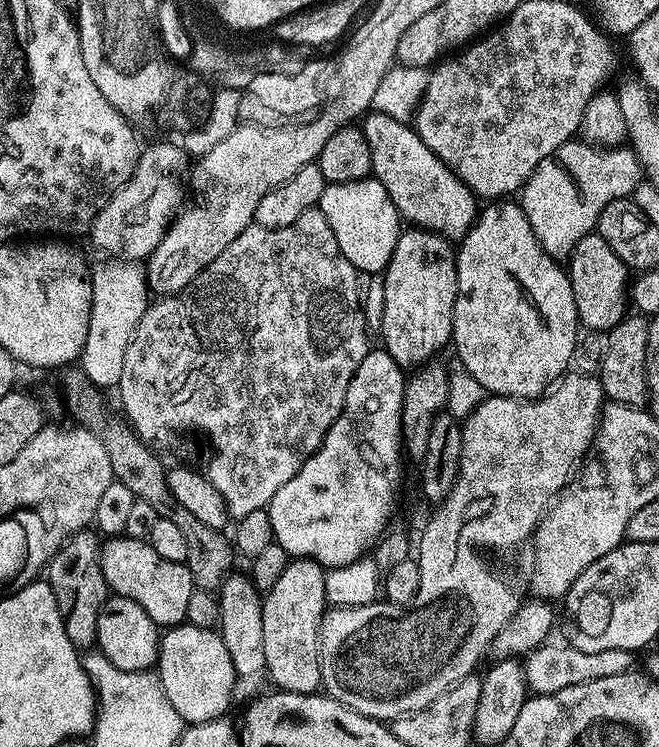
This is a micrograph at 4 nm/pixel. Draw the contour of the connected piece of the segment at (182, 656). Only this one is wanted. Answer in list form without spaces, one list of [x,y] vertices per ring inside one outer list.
[[[191,622],[169,627],[161,635],[158,675],[166,698],[170,698],[170,706],[174,706],[188,724],[221,719],[238,685],[230,650],[226,650],[226,642],[222,642],[219,631],[212,629],[211,632]]]

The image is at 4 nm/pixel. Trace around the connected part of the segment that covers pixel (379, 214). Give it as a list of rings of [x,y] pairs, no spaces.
[[[375,178],[341,184],[325,183],[318,207],[322,214],[326,214],[326,222],[330,222],[330,230],[334,230],[342,254],[356,267],[357,273],[383,273],[402,231],[400,212],[390,194],[386,194],[386,186]]]

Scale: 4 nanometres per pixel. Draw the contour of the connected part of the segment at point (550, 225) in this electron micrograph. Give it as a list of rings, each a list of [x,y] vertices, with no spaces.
[[[580,138],[567,140],[554,154],[542,158],[534,170],[534,174],[525,182],[518,196],[520,209],[526,214],[538,242],[553,260],[564,262],[571,257],[572,252],[582,242],[582,238],[596,232],[596,223],[612,200],[622,200],[633,195],[642,181],[640,159],[631,147],[602,148],[589,144]]]

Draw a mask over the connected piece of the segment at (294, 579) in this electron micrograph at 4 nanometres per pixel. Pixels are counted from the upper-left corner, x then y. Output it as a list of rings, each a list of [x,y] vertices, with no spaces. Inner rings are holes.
[[[289,559],[282,578],[262,596],[266,676],[281,692],[315,693],[320,683],[320,620],[326,611],[325,569],[316,560]]]

